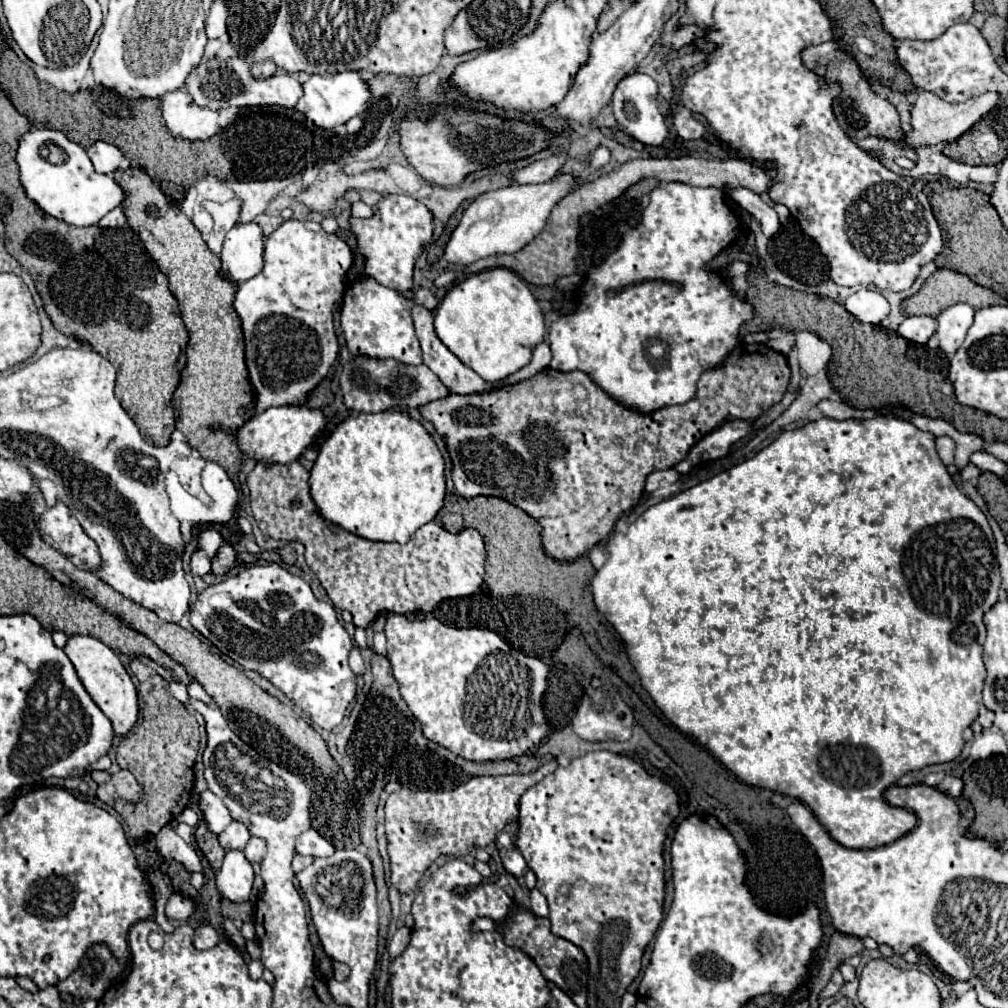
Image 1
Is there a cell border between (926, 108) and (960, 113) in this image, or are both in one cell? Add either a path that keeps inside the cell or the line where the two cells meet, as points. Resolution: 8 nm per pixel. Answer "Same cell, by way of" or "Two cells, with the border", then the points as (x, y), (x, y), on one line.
Same cell, by way of (943, 112)

